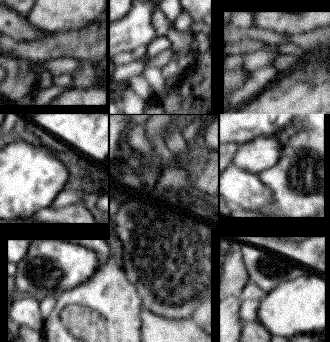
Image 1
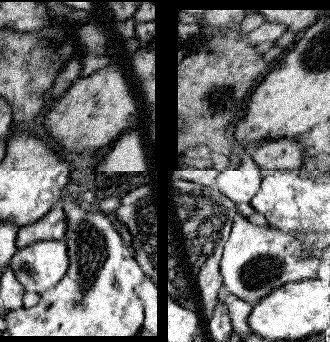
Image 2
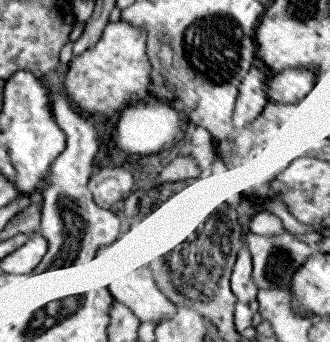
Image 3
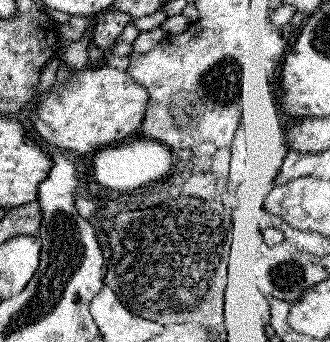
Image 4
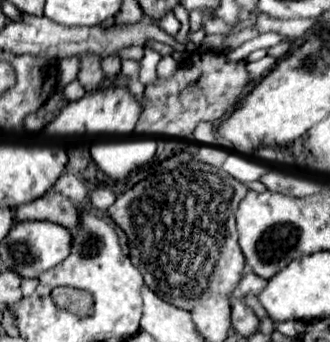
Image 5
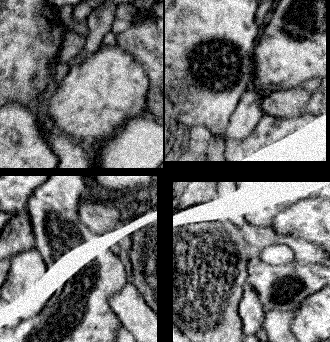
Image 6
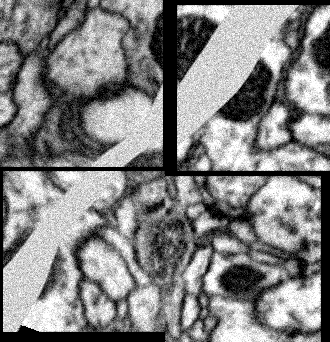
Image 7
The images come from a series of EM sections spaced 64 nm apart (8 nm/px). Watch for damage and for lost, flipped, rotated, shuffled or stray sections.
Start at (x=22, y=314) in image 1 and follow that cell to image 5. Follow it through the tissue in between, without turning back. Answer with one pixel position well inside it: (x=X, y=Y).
(x=6, y=289)

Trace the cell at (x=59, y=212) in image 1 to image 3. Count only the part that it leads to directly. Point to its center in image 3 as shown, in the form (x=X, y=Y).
(x=28, y=222)

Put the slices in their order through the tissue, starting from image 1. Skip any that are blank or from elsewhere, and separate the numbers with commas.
1, 5, 2, 4, 6, 3, 7

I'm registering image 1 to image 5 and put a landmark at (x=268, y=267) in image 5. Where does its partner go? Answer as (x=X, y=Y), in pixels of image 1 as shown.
(x=272, y=282)

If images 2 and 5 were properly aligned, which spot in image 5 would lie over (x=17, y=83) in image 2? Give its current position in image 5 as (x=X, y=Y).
(x=11, y=110)

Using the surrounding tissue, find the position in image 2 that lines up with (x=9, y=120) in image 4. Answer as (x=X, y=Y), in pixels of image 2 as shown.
(x=35, y=124)

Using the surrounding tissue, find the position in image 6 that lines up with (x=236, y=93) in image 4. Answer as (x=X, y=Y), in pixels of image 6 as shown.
(x=228, y=76)

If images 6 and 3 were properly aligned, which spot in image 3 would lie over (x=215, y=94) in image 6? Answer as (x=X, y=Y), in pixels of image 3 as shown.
(x=212, y=85)

